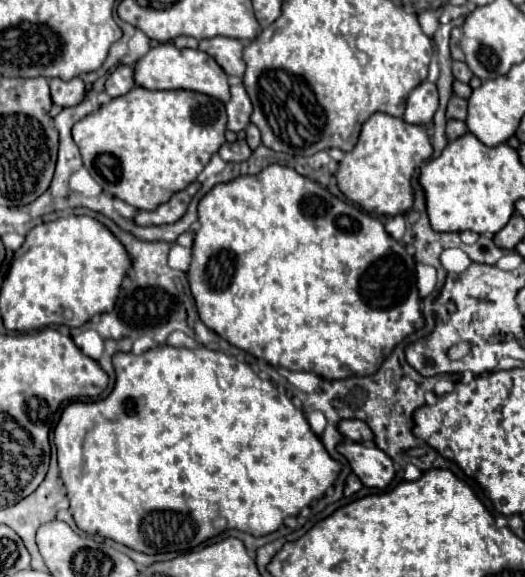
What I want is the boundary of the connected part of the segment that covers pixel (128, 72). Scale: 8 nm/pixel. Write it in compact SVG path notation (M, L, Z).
M120 65L112 75L110 79L106 81L106 93L110 97L120 97L120 95L126 95L130 89L136 87L136 81L134 81L134 67L130 65Z

